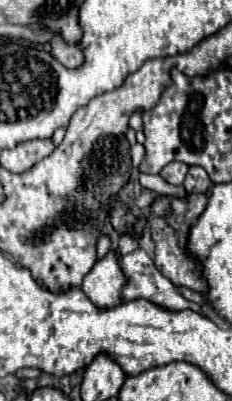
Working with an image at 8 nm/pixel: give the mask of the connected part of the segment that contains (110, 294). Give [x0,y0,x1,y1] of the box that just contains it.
[81,252,123,308]

